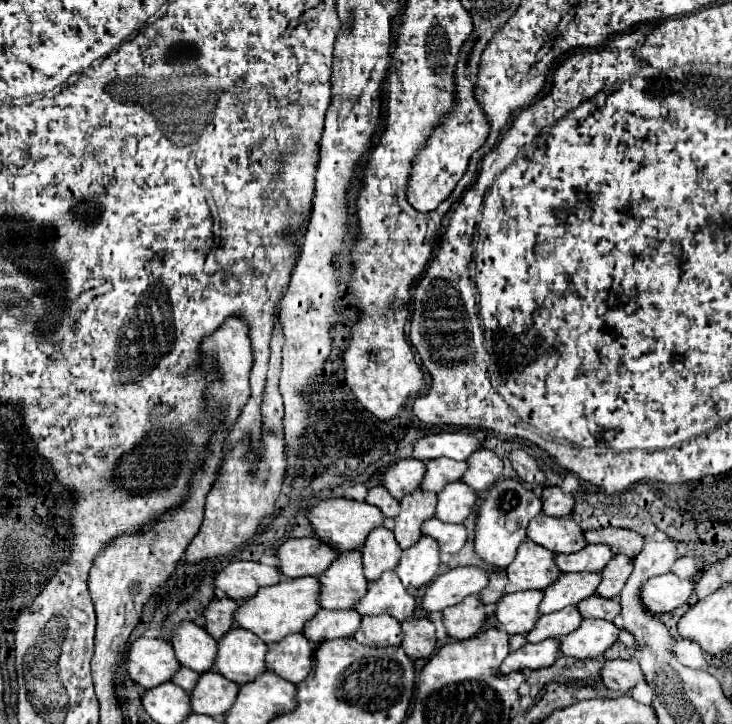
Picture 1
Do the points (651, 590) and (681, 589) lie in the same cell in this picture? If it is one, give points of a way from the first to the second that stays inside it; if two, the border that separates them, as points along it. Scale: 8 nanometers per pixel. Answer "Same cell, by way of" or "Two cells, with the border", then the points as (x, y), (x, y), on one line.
Same cell, by way of (666, 591)

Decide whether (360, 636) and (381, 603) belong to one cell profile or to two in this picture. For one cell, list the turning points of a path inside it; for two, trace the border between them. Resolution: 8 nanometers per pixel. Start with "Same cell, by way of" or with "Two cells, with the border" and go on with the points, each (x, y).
Two cells, with the border (362, 617), (389, 615), (393, 618), (396, 618), (401, 623)

